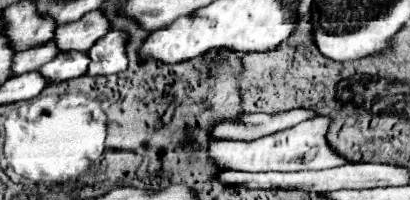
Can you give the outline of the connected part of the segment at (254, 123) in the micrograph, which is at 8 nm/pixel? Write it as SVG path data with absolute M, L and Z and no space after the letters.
M294 108L276 114L244 114L238 120L224 120L216 124L212 138L226 138L226 140L256 140L286 128L296 126L302 120L318 116L310 108Z

